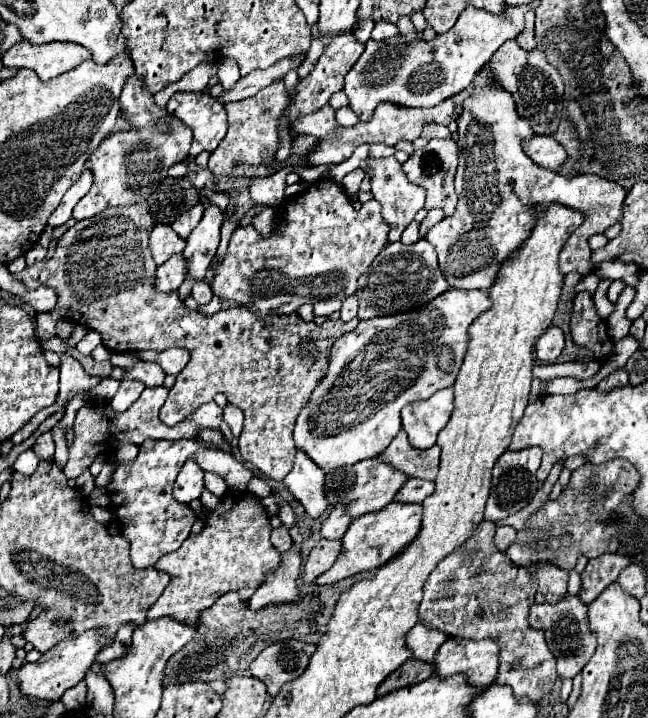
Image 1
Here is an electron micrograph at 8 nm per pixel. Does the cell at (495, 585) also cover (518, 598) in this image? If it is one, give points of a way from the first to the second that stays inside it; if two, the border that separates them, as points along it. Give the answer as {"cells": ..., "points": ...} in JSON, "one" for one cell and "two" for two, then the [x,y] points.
{"cells":"one","points":[[505,600]]}

